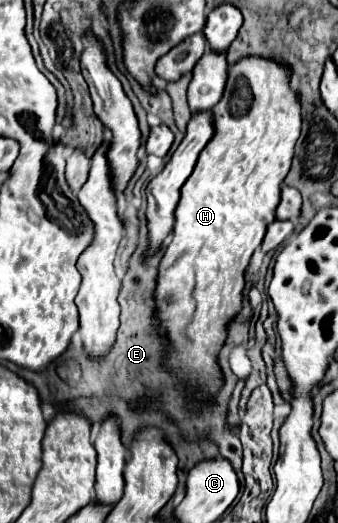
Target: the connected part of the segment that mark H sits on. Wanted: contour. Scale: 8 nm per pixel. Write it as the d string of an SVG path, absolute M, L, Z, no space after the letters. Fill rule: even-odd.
M248 58L248 60L240 60L236 66L230 66L230 76L228 76L228 84L226 84L226 92L222 96L222 100L212 108L214 112L214 128L216 128L216 136L214 140L210 140L210 144L206 144L206 148L202 150L200 158L198 158L198 164L194 168L194 172L190 174L190 178L186 180L186 184L182 186L180 190L180 200L178 200L178 206L174 210L174 230L172 230L172 240L164 252L164 258L160 262L160 272L158 272L158 280L156 280L156 290L154 290L154 302L156 302L156 310L154 310L154 318L158 320L158 328L164 330L164 334L168 336L170 340L170 366L176 366L176 374L178 378L186 378L186 388L192 396L196 394L218 394L220 388L224 386L224 374L222 374L222 368L218 364L218 354L226 342L226 332L228 332L228 324L234 320L234 316L242 310L242 292L244 292L244 286L246 286L246 280L244 280L244 272L248 268L248 262L254 254L254 250L262 244L262 238L266 234L266 226L270 222L274 222L274 212L276 212L276 206L280 202L280 184L284 180L284 176L288 174L290 170L290 162L292 162L292 156L294 156L294 144L300 136L300 128L302 128L302 118L300 118L300 104L298 104L298 98L296 98L296 92L292 90L290 82L292 82L292 74L276 64L276 62L270 62L270 60L264 60L264 58ZM172 338L184 338L188 344L184 348L184 352L178 350L178 358L174 360L172 358Z

